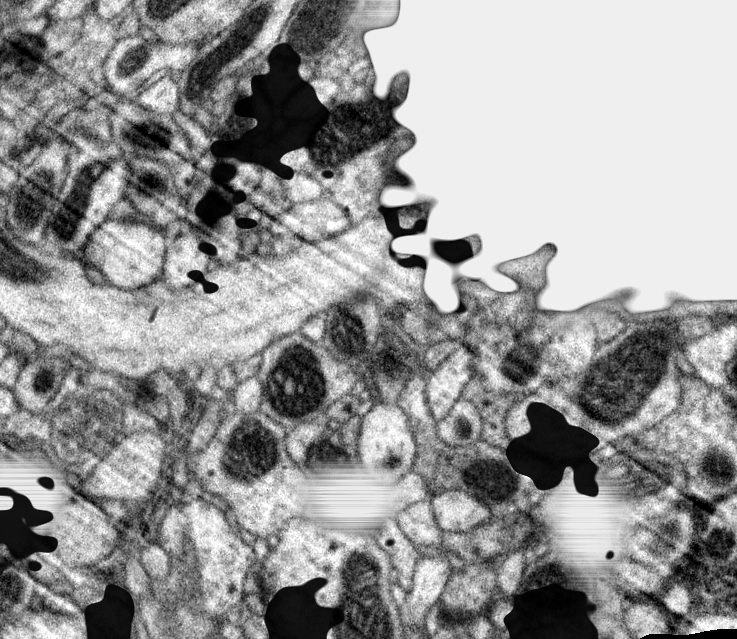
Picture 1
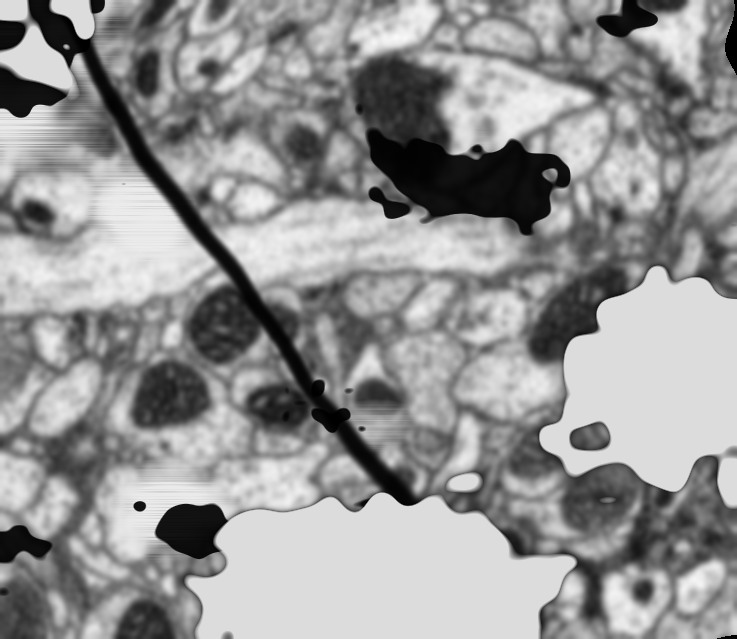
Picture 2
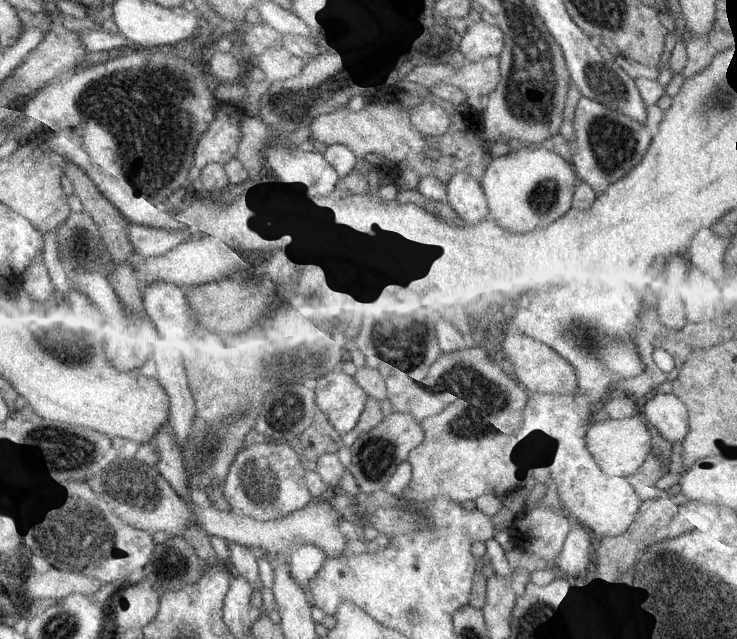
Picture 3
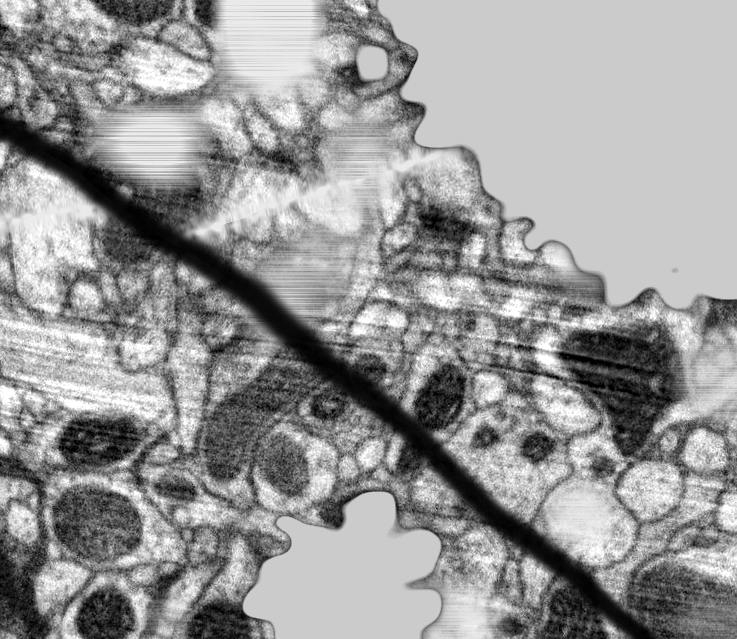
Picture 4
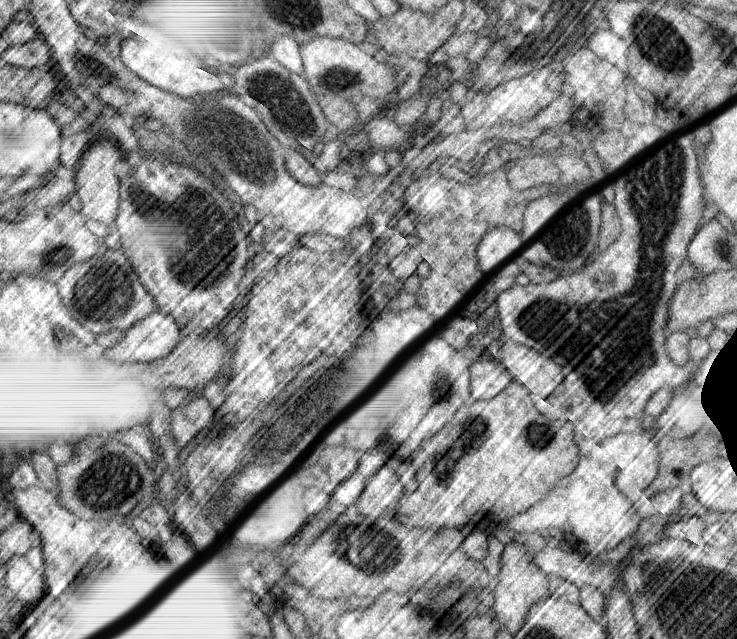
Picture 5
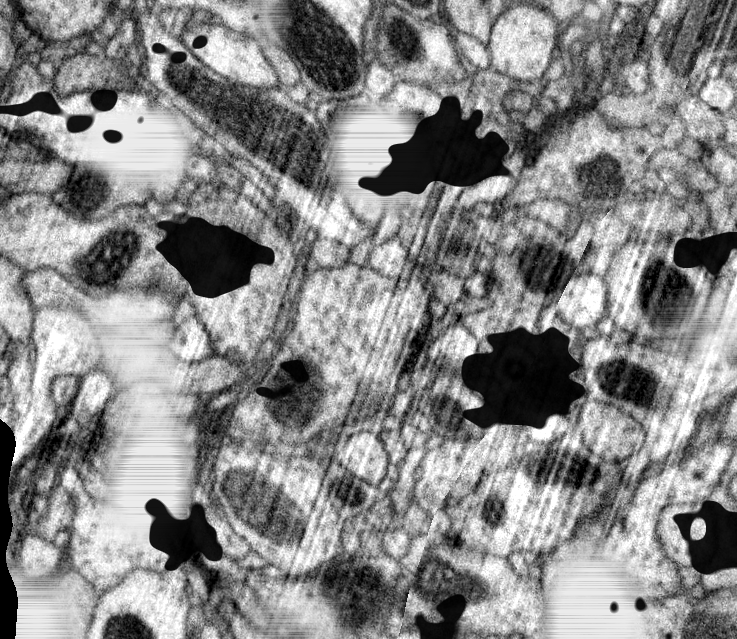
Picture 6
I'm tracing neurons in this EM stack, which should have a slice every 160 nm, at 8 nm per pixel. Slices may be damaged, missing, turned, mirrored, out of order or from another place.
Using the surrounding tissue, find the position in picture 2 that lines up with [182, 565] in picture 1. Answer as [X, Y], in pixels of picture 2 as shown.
[114, 508]

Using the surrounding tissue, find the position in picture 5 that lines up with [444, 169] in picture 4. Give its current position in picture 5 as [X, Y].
[431, 176]

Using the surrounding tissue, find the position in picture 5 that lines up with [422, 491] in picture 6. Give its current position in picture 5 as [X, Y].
[377, 441]

